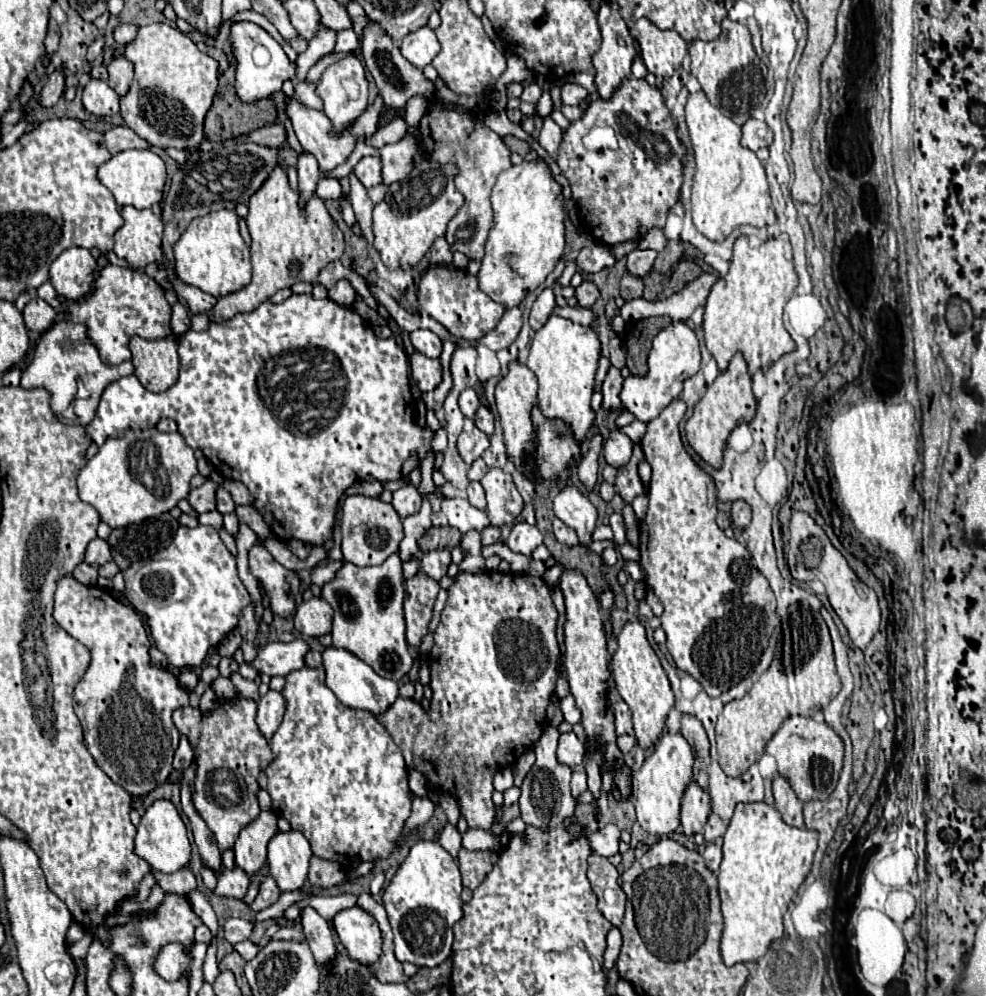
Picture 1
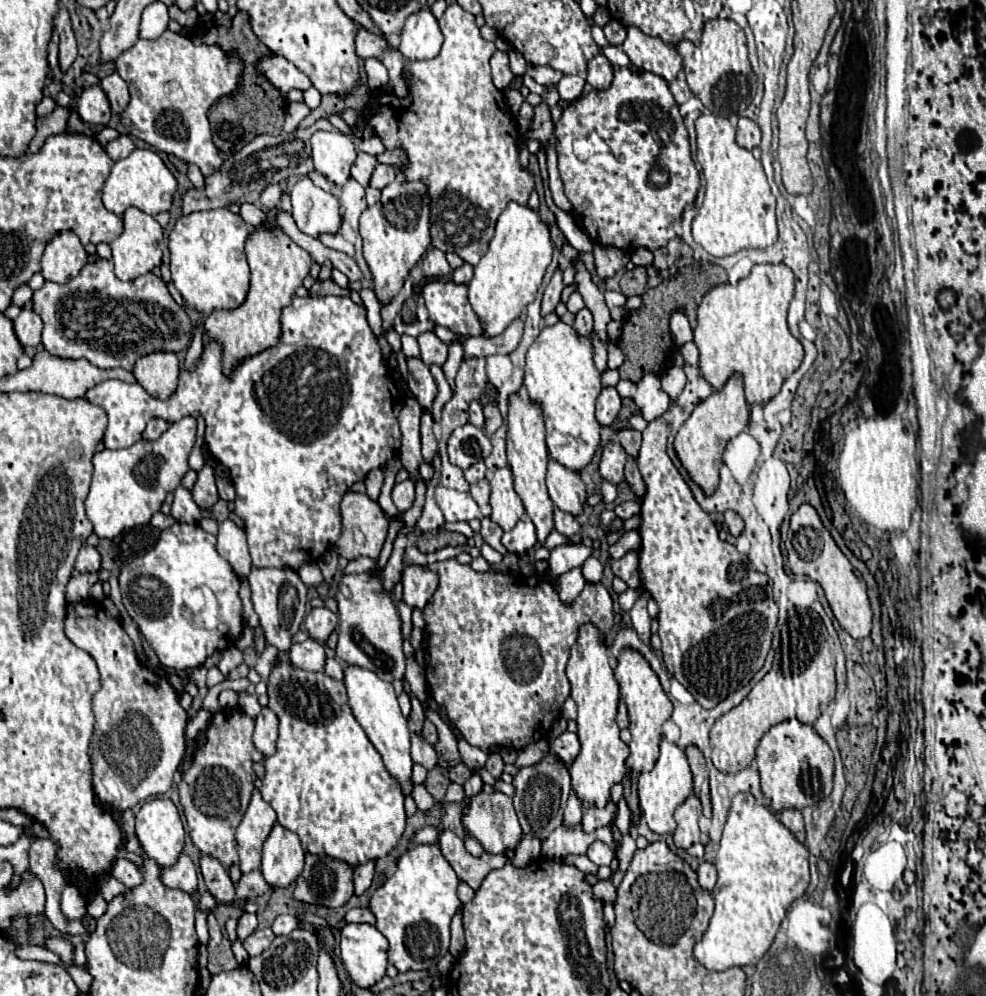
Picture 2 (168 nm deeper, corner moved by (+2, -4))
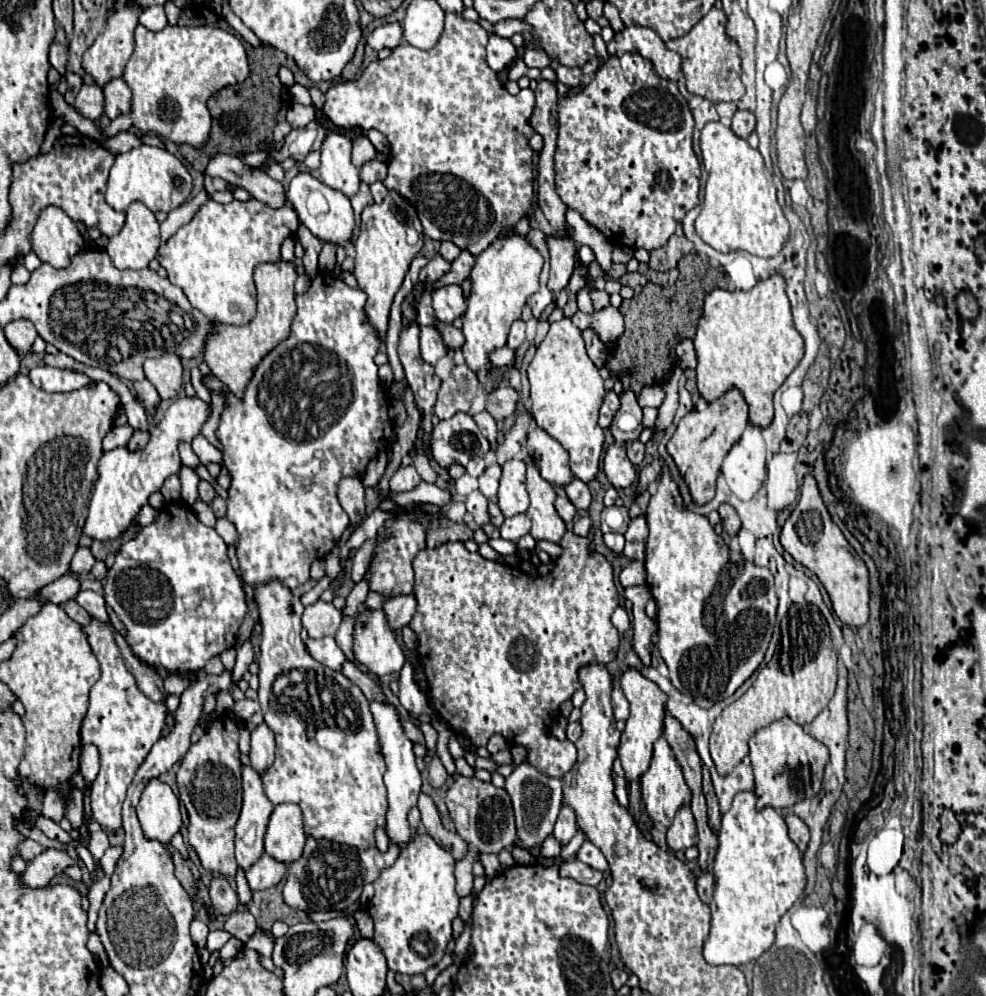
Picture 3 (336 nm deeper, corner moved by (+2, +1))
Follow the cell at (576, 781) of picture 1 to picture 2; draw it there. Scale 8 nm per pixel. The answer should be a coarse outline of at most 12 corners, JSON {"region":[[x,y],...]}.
{"region":[[572,793],[564,809],[564,825],[582,819],[582,801]]}

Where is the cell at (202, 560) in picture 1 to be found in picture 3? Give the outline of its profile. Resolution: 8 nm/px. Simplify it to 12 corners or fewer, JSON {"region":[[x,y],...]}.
{"region":[[180,502],[122,544],[104,598],[184,676],[248,612],[226,542]]}

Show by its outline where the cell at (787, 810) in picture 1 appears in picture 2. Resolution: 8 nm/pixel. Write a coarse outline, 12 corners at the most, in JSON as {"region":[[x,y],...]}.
{"region":[[784,809],[780,821],[798,841],[806,839],[802,813]]}

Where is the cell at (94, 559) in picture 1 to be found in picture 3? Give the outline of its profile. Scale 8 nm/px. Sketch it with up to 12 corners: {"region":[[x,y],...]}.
{"region":[[78,548],[70,572],[86,578],[94,566],[90,548]]}

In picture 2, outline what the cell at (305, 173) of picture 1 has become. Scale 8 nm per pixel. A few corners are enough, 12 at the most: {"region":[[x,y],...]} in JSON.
{"region":[[310,177],[290,191],[292,217],[306,235],[336,233],[338,199]]}

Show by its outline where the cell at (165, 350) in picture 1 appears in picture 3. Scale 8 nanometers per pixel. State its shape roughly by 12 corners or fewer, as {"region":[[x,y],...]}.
{"region":[[176,354],[148,358],[144,374],[162,400],[182,390]]}

